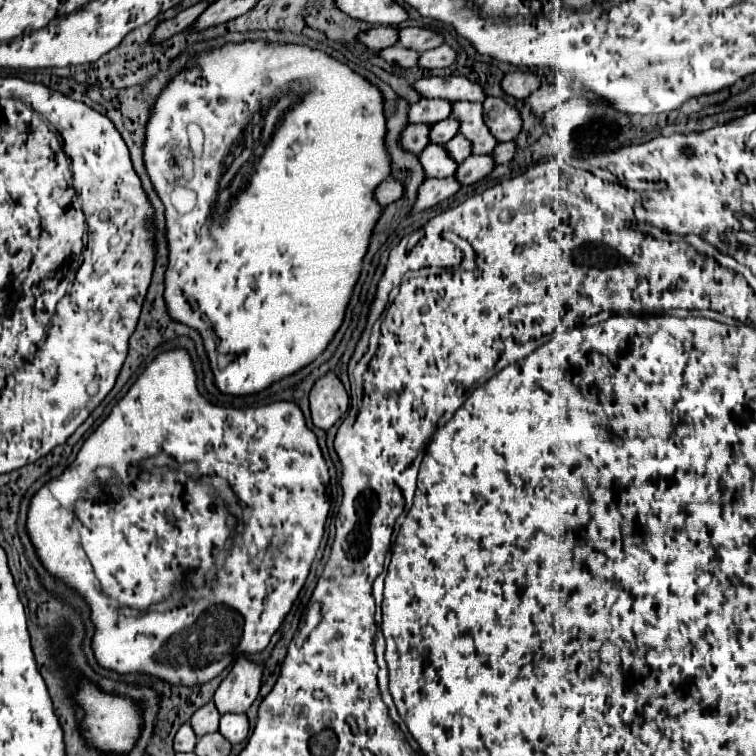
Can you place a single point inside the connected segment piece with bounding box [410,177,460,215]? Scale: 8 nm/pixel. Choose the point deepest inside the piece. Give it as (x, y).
(432, 191)

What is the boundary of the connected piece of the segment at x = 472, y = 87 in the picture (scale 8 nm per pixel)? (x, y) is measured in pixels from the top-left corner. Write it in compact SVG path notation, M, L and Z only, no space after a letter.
M426 77L412 83L422 97L438 97L446 101L484 101L484 91L480 85L468 81L466 77Z

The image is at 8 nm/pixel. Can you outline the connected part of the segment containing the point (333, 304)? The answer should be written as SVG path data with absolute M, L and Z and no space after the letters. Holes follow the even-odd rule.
M228 43L218 51L210 51L198 57L200 65L200 79L194 83L188 81L182 75L170 81L170 85L164 89L164 93L158 97L152 109L150 125L146 127L146 147L144 147L144 159L146 169L150 173L150 179L162 199L166 199L166 221L168 221L168 247L170 247L170 263L166 269L166 291L164 299L170 311L170 317L174 317L180 323L186 323L194 329L198 329L206 341L206 349L214 367L216 385L222 393L230 395L248 395L266 389L274 381L292 375L294 371L302 369L304 365L312 363L332 341L334 333L342 325L346 305L350 301L354 283L360 275L362 257L368 249L368 237L372 233L372 225L376 223L380 215L380 205L372 199L374 189L380 181L384 181L390 175L390 157L386 153L384 135L386 135L386 117L382 111L382 95L380 91L370 85L366 79L356 75L350 67L338 63L336 59L328 57L322 51L314 51L304 45L272 45L272 43ZM280 93L294 93L298 95L298 103L292 105L288 113L284 113L282 121L276 123L272 135L268 139L260 139L262 127L258 125L258 119L264 119L262 113L262 101L274 99ZM190 123L198 123L204 131L204 151L200 157L190 157L190 145L188 145L188 133L186 127ZM176 185L184 185L196 193L196 205L190 213L178 213L172 207L170 193L176 189Z

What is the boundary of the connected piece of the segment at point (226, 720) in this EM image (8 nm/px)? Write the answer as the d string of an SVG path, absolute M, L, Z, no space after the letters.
M238 713L222 715L218 733L222 733L222 737L226 737L232 745L242 743L248 737L248 717L238 715Z

